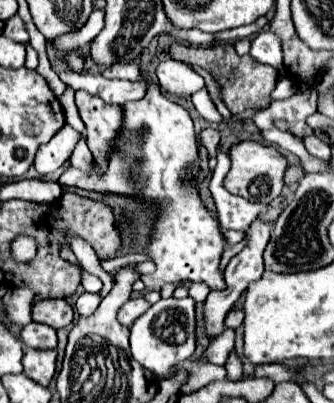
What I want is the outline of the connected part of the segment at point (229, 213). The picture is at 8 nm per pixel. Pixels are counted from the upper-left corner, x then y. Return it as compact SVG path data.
M218 144L216 158L217 165L209 183L209 190L212 192L216 208L218 208L218 222L220 222L222 230L244 230L246 232L250 228L250 224L262 212L266 212L266 206L258 204L258 202L248 202L248 200L242 200L240 196L230 194L224 188L223 180L230 169L231 160L228 154L220 150L220 144Z

